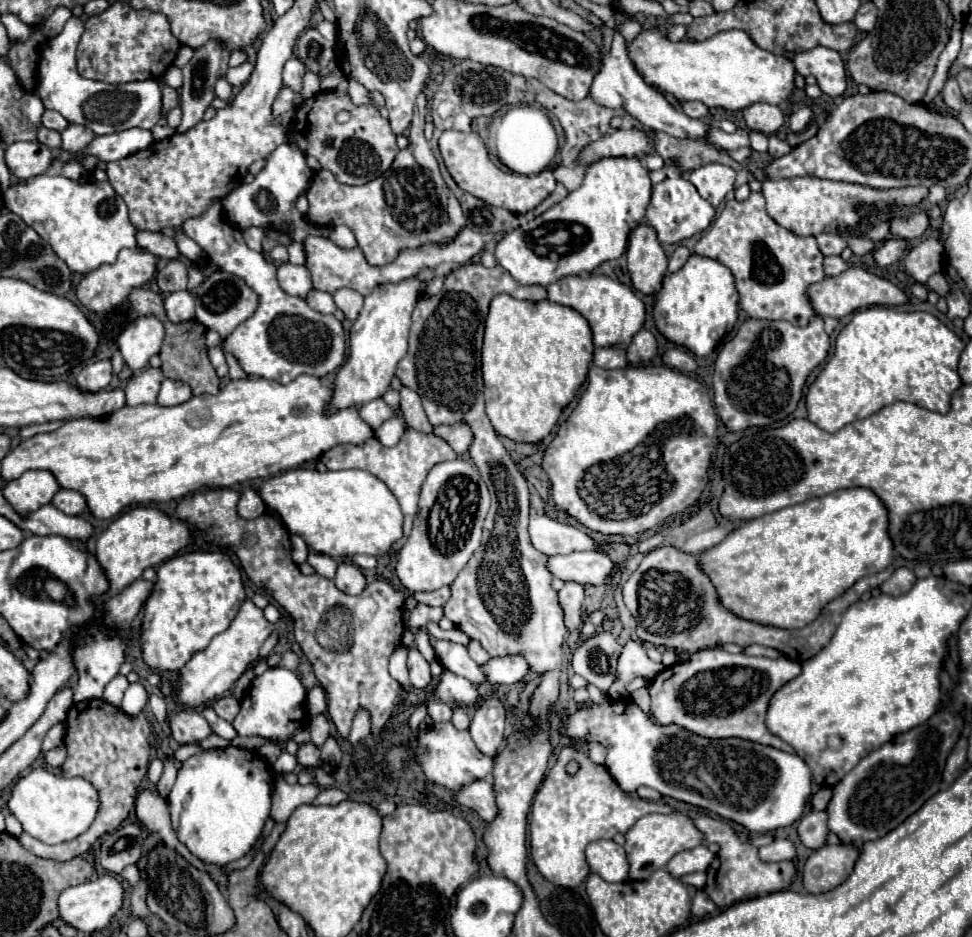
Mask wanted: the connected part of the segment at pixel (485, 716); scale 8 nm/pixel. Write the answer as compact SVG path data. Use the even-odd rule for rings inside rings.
M496 698L482 700L470 724L470 736L478 750L486 756L496 756L500 742L504 740L504 706Z

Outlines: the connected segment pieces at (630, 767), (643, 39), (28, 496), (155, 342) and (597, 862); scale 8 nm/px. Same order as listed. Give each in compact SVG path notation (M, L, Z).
M632 698L578 708L574 714L564 718L562 734L568 736L576 744L584 744L584 742L604 744L608 748L606 768L610 770L610 774L614 776L614 780L620 784L624 792L634 794L638 786L650 786L658 790L662 796L670 796L686 804L706 808L726 820L738 822L748 832L766 834L766 832L794 824L802 816L806 800L812 792L812 774L800 756L788 754L772 746L754 744L742 738L708 740L674 724L660 726L654 720L650 720L632 702Z
M654 24L650 28L642 28L640 34L626 44L628 58L632 60L634 68L640 72L644 82L658 90L660 94L672 94L678 102L688 100L700 100L710 108L724 108L724 110L744 110L754 102L768 102L778 106L780 102L788 100L794 90L794 64L784 58L776 56L772 52L766 52L758 48L752 38L742 30L726 30L718 32L712 38L698 42L698 40L670 40L660 24Z
M28 470L20 478L8 482L2 494L20 516L28 516L40 506L50 504L58 490L60 486L48 470Z
M138 316L120 334L118 348L132 370L140 370L148 364L150 356L160 352L164 340L164 324L156 316Z
M614 840L590 842L586 846L586 862L606 882L626 882L628 878L626 852Z

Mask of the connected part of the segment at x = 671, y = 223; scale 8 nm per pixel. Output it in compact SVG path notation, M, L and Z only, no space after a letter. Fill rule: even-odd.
M672 174L654 186L652 200L646 210L646 224L656 228L658 240L662 244L676 244L680 240L686 240L698 232L706 230L710 226L710 222L714 220L714 214L716 214L716 210L712 208L712 204L706 204L706 200L702 200L702 196L698 196L698 190L694 188L694 184L690 184L690 180Z

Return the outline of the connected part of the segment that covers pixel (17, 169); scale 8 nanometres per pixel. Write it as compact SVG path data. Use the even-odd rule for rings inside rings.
M14 142L6 146L6 164L18 180L44 174L54 162L54 152L38 142Z

